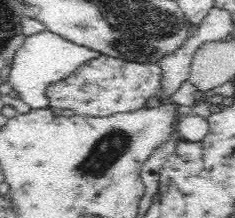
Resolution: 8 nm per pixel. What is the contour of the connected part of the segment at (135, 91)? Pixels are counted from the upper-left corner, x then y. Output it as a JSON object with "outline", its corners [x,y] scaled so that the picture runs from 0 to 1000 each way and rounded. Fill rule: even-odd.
{"outline":[[[409,239],[404,257],[336,294],[298,339],[209,376],[187,440],[209,505],[302,500],[340,532],[451,532],[489,514],[591,500],[685,408],[681,289],[574,284]]]}

